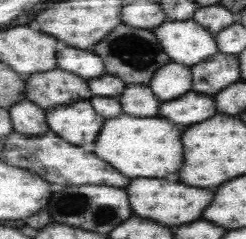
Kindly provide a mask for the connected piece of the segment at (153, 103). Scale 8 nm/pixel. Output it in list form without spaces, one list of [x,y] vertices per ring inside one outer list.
[[[127,85],[119,97],[119,103],[124,113],[133,117],[155,117],[159,109],[159,101],[151,89],[141,85]]]

